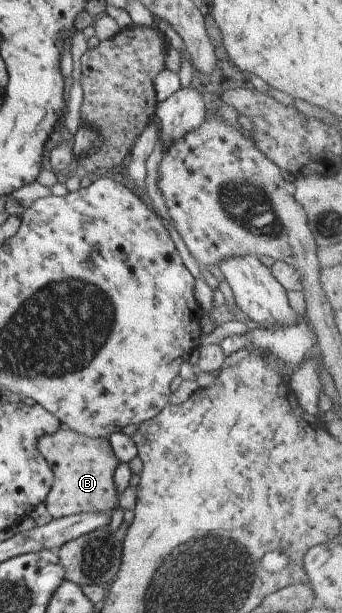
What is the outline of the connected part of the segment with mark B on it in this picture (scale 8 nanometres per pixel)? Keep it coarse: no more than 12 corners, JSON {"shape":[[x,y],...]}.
{"shape":[[61,425],[39,437],[52,520],[111,514],[119,461],[107,438]]}

